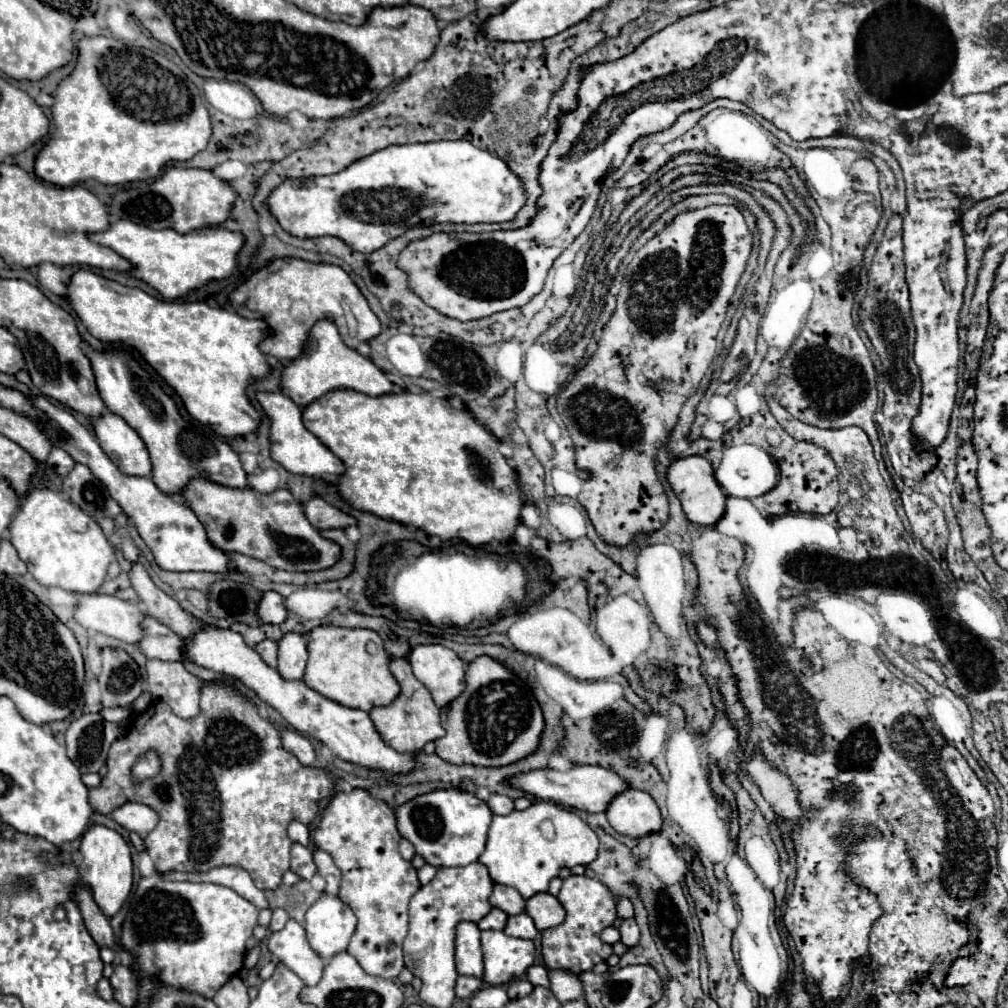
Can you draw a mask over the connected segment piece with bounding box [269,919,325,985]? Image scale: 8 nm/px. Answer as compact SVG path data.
M289 919L281 931L269 937L269 951L283 961L305 985L319 983L325 961L311 949L303 925L299 925L295 919Z

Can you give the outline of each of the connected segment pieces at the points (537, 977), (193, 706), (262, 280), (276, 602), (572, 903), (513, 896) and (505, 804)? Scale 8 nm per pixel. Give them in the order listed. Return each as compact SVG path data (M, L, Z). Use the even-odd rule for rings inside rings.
M533 965L527 971L527 981L533 985L541 985L541 987L549 987L549 977L547 977L547 969L541 965Z
M147 659L147 683L153 699L165 701L175 715L187 719L199 713L199 689L205 681L191 675L181 661Z
M277 259L257 271L247 283L231 295L233 309L247 319L263 319L271 327L271 337L265 339L261 351L279 361L299 359L309 339L311 327L319 319L329 319L337 325L345 343L357 349L359 343L371 341L381 333L377 315L369 309L367 299L353 279L337 265L309 263L303 259Z
M275 591L263 593L263 601L259 603L259 617L263 619L263 623L283 623L287 619L283 597Z
M573 875L573 877L563 879L563 887L557 899L563 905L567 917L561 925L541 933L541 953L545 959L545 967L549 971L567 969L575 975L579 975L581 971L591 971L597 963L605 961L613 953L613 947L607 943L601 943L599 939L601 931L605 927L611 927L613 921L617 919L617 911L615 911L611 893L597 879L589 879L585 875Z
M493 885L493 893L489 897L489 903L501 911L505 911L507 915L517 915L525 911L525 899L519 895L517 889L511 889L507 885Z
M491 795L489 801L487 801L487 807L491 809L493 815L507 815L513 811L513 801L505 795Z

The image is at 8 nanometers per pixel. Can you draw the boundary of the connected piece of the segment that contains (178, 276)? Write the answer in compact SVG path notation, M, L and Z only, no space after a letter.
M115 221L107 231L93 233L91 239L127 257L133 265L131 275L155 287L165 299L181 299L191 291L205 287L209 281L221 281L237 271L237 255L245 245L245 237L223 227L195 229L187 235L173 229L151 229L131 221Z

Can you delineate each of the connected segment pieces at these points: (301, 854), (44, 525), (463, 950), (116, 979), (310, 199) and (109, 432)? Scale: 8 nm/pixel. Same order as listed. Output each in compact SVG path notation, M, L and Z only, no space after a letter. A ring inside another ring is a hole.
M293 845L291 849L291 871L301 879L311 879L317 873L317 867L313 863L313 855L303 845Z
M33 489L23 497L21 509L9 525L9 535L29 573L41 585L55 585L65 591L95 593L107 577L109 563L115 559L101 527L75 503L51 489Z
M461 921L455 927L455 961L461 975L483 977L481 931L473 921Z
M117 965L115 973L111 975L111 987L115 991L115 1001L121 1003L123 1007L131 1007L135 1005L135 997L137 997L137 977L133 975L133 971L125 965Z
M435 141L435 143L413 143L413 145L391 145L355 161L341 173L331 177L311 177L299 181L281 183L267 201L271 213L275 213L279 225L295 237L323 237L335 235L351 245L355 251L373 253L387 245L391 239L401 237L407 229L417 225L437 223L505 223L515 219L519 209L527 203L521 179L509 169L509 165L491 155L489 151L477 149L469 141Z
M105 411L93 423L95 437L111 461L127 475L151 475L147 447L139 433L119 415Z

